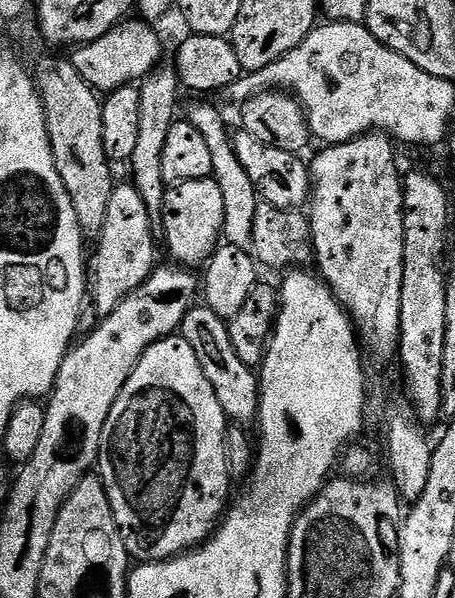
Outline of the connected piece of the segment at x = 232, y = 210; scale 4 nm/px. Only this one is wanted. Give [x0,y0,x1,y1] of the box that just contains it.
[188,105,260,253]

